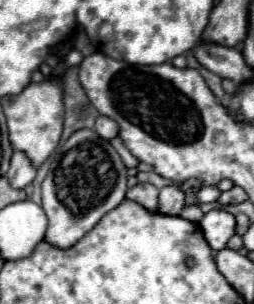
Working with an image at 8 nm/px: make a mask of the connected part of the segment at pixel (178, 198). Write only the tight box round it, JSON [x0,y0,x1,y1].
[159,184,185,216]

